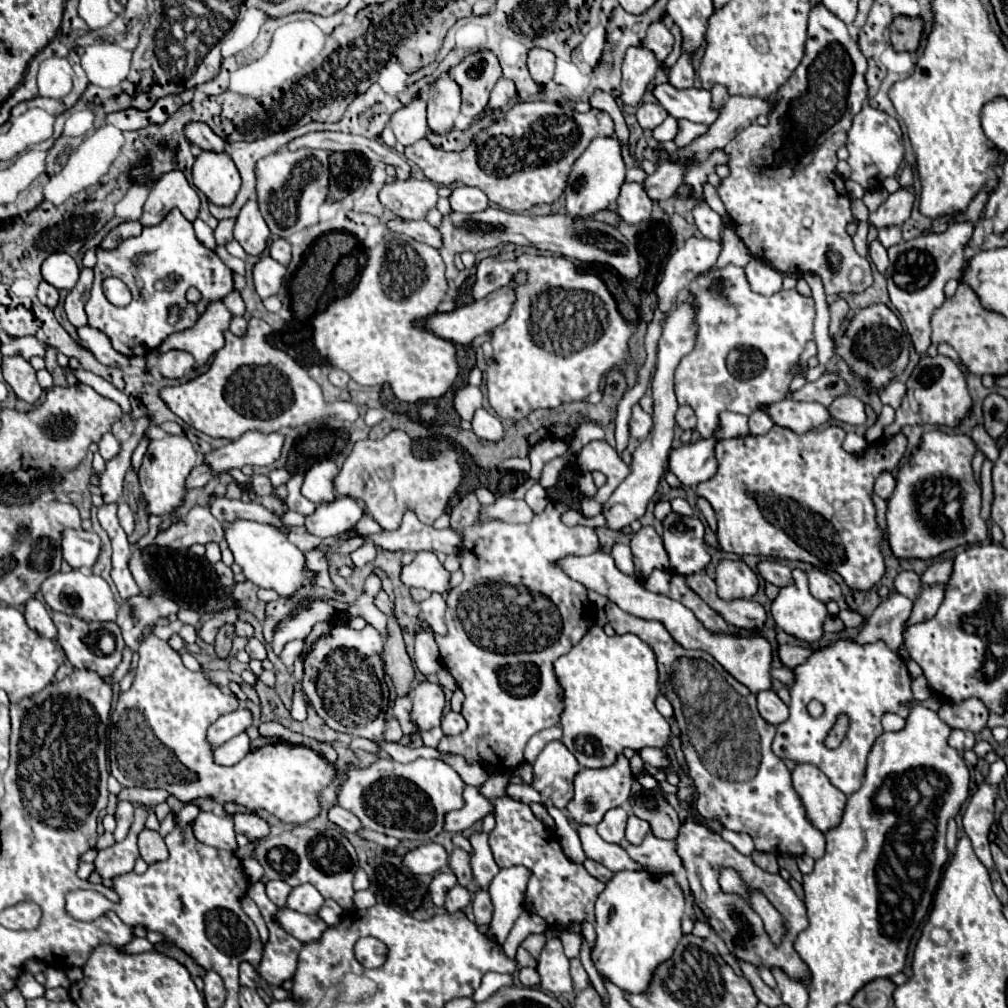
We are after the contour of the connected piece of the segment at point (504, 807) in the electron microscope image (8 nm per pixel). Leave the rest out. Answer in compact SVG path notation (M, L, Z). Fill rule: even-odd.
M509 795L497 797L493 801L497 825L489 833L489 847L493 851L495 863L503 867L523 865L529 869L525 909L533 915L545 919L549 929L569 929L573 923L593 923L593 905L597 895L605 889L605 883L587 873L587 869L575 861L571 861L553 831L549 831L531 811L529 805L511 799Z

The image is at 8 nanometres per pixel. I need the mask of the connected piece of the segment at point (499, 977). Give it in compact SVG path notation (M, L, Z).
M487 973L481 981L481 987L475 991L473 999L475 1001L485 1001L487 997L491 997L493 993L497 993L503 985L511 985L513 983L513 975L511 973Z

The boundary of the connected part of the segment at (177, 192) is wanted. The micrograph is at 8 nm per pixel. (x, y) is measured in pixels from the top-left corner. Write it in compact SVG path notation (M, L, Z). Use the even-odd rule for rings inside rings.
M173 169L161 175L151 187L143 205L143 227L157 225L173 207L177 207L189 221L195 221L199 213L199 195L189 185L181 169Z

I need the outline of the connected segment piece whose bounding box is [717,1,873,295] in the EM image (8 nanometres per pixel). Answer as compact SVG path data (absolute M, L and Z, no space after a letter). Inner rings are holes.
M821 1L811 9L805 45L801 65L785 83L789 85L785 101L779 101L779 107L768 116L767 125L753 123L725 145L731 173L721 179L717 195L753 257L767 259L783 273L811 271L823 279L825 293L863 293L873 283L871 263L859 257L845 231L853 213L843 177L835 169L835 153L845 143L853 109L859 113L863 101L868 99L865 80L868 64L858 42L849 35L847 25ZM803 71L807 79L805 89ZM829 251L841 255L839 269L829 265ZM853 267L863 269L865 279L861 283L849 279Z

